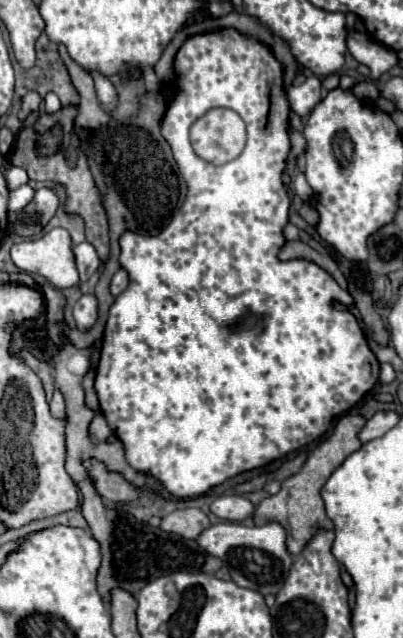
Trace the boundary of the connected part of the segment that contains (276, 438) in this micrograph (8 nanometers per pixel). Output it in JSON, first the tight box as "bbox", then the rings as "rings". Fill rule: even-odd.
{"bbox":[95,29,379,499],"rings":[[[233,29],[193,35],[183,43],[183,47],[179,49],[175,57],[175,79],[171,81],[171,89],[175,93],[175,99],[171,107],[165,111],[165,117],[161,121],[161,133],[169,141],[173,149],[173,157],[181,167],[181,175],[187,181],[187,197],[181,209],[175,213],[175,223],[167,225],[167,229],[161,231],[157,237],[145,237],[137,233],[125,233],[121,237],[119,263],[129,273],[129,285],[115,299],[109,311],[109,319],[107,319],[107,327],[103,335],[103,347],[101,347],[101,361],[97,365],[95,391],[101,405],[99,411],[107,419],[111,431],[123,443],[127,463],[135,471],[155,477],[171,497],[185,499],[185,497],[205,495],[211,487],[221,485],[229,477],[263,467],[319,439],[337,415],[347,413],[351,407],[355,407],[363,399],[363,395],[377,383],[379,361],[369,349],[357,317],[349,311],[339,311],[333,307],[335,301],[341,305],[353,305],[353,297],[345,289],[341,289],[337,281],[319,265],[305,259],[293,259],[293,261],[277,259],[277,253],[285,243],[283,227],[287,225],[287,213],[291,205],[285,185],[281,181],[285,159],[291,149],[291,141],[287,133],[289,101],[283,91],[283,71],[277,59],[273,57],[273,53],[263,43],[257,43],[255,39],[245,37]],[[213,107],[225,107],[225,109],[237,111],[247,125],[245,151],[237,159],[223,165],[213,165],[203,161],[189,143],[189,127]]]}

